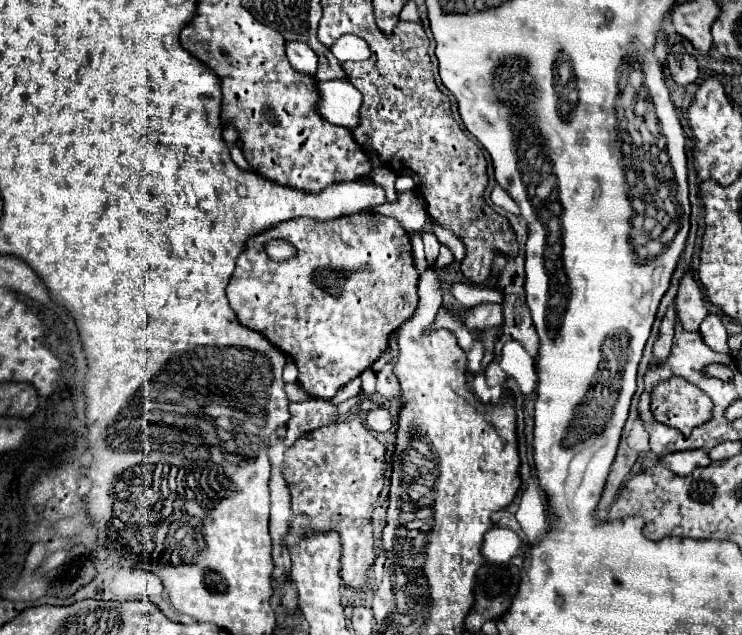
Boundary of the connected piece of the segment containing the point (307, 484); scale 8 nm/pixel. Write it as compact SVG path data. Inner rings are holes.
M351 412L347 420L317 428L309 432L309 436L301 436L293 446L285 452L285 462L281 468L281 476L287 482L287 488L291 492L291 510L293 514L307 516L309 528L319 532L337 530L341 536L341 580L345 586L353 588L355 592L365 592L369 588L371 580L371 566L375 562L375 542L373 542L373 526L371 516L377 504L377 498L385 484L385 470L387 470L387 456L385 446L365 428L359 412Z

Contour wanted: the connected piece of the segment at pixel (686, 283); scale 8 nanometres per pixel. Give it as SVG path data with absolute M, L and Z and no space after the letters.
M687 270L685 276L681 278L679 292L675 298L675 308L677 308L679 322L689 332L697 332L699 324L709 314L705 300L703 300L703 294L701 294L701 288L697 286L697 282L693 278L693 270Z

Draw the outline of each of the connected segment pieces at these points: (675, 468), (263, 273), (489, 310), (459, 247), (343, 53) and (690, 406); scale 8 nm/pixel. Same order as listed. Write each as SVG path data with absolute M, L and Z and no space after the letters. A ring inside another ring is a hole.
M703 450L673 452L669 456L661 456L661 462L665 462L669 466L669 470L675 472L677 476L687 476L695 468L701 468L701 466L709 466L711 464L707 452L703 452Z
M359 212L355 216L341 216L339 220L329 220L329 222L317 222L317 220L307 220L307 218L297 218L297 220L289 220L283 224L277 224L253 238L247 240L245 250L239 254L237 258L237 266L235 272L231 276L231 282L227 286L227 298L231 308L235 310L237 318L249 328L255 330L259 334L263 334L273 346L277 346L281 352L285 352L287 356L293 358L299 376L297 376L297 384L311 396L311 398L319 398L319 400L331 400L337 390L341 386L345 386L349 380L357 378L363 370L367 370L387 348L389 342L389 334L395 332L405 320L409 320L417 308L417 282L419 282L419 274L415 270L413 264L413 254L411 254L411 242L409 242L409 234L403 230L403 226L389 216L383 214L375 214L375 212ZM269 240L287 240L289 244L293 244L295 248L295 256L289 260L271 260L265 252L265 244Z
M481 304L467 312L465 326L469 330L485 330L503 322L503 308L495 304Z
M431 222L431 230L433 230L433 234L437 236L437 240L453 252L453 258L455 258L457 264L459 264L459 262L465 258L465 246L463 246L463 242L461 242L451 230L439 226L437 222Z
M345 34L341 36L333 46L331 52L335 54L335 58L339 62L347 62L347 60L367 60L369 58L369 46L363 38L357 38L353 34Z
M673 378L659 382L651 392L651 412L655 419L680 430L691 431L710 420L713 412L711 398L695 384Z

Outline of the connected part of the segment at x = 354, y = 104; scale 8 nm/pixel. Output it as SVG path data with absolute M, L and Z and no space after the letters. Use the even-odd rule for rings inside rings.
M327 80L327 82L317 82L317 88L319 88L317 110L327 122L349 130L359 126L361 96L351 82Z

